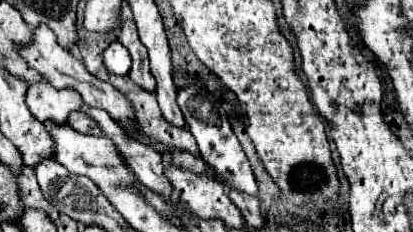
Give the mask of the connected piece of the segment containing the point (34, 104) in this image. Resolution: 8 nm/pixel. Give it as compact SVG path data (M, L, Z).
M49 83L31 85L27 91L27 107L37 121L53 121L67 125L69 113L83 109L83 99L73 89L55 89Z

